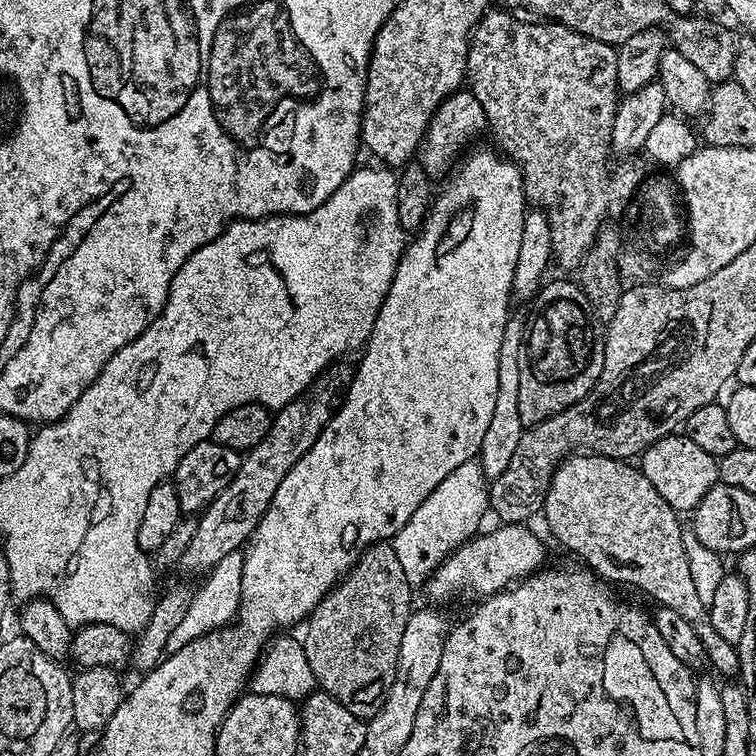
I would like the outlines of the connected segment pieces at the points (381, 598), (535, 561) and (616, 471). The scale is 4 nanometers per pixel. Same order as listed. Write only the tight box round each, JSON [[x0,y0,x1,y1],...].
[[302,541,414,719],[426,523,545,601],[542,453,741,680]]

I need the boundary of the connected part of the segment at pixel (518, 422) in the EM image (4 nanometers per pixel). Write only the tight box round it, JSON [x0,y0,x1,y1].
[478,319,526,481]

